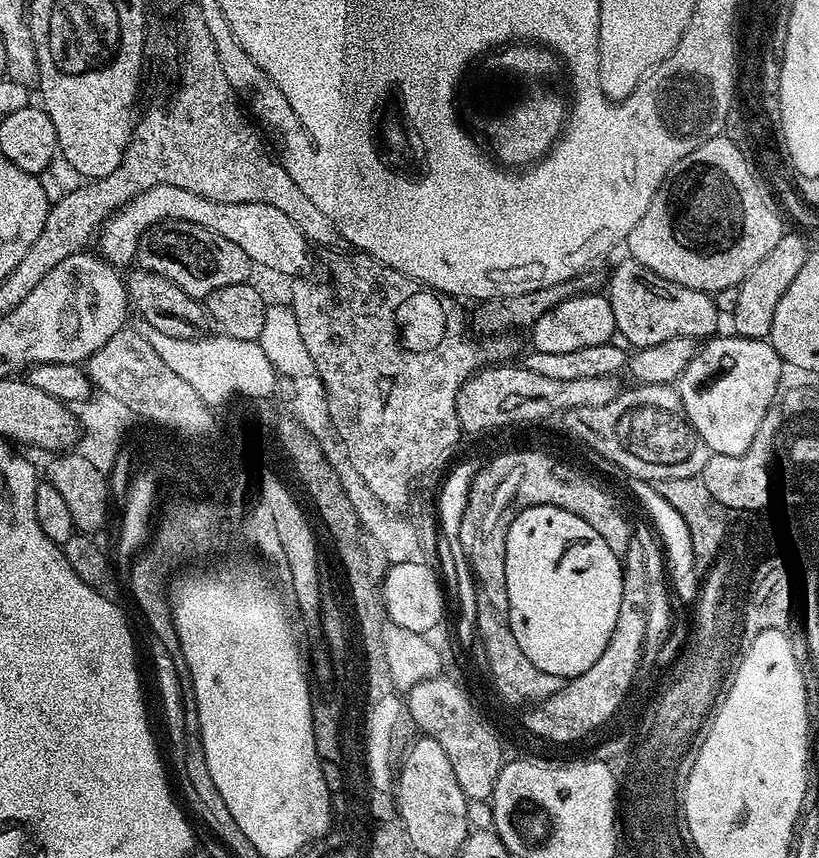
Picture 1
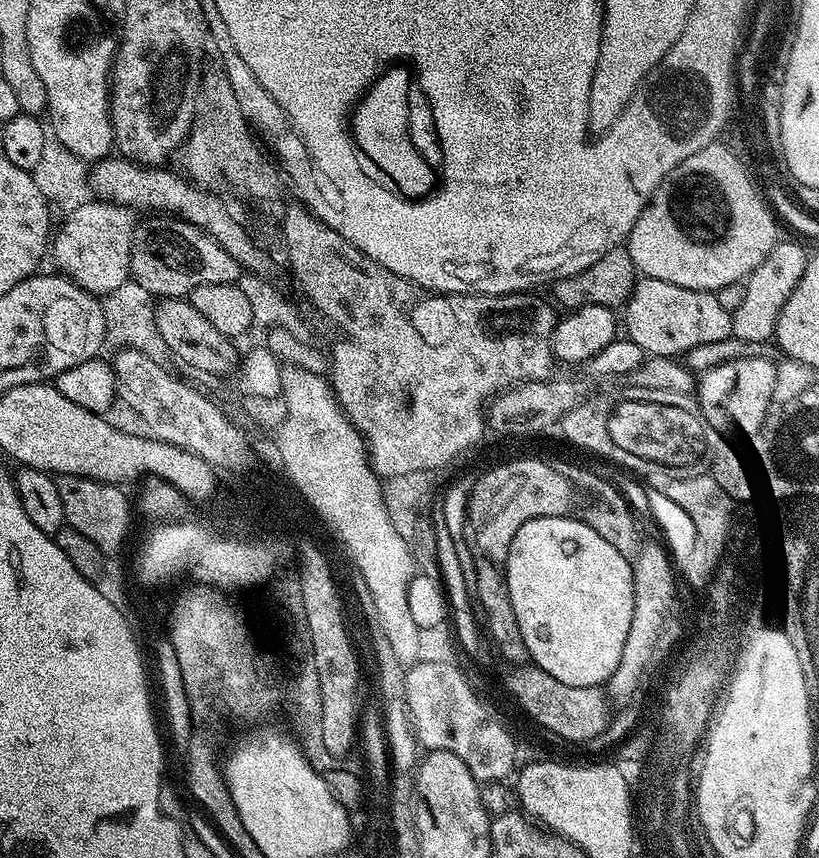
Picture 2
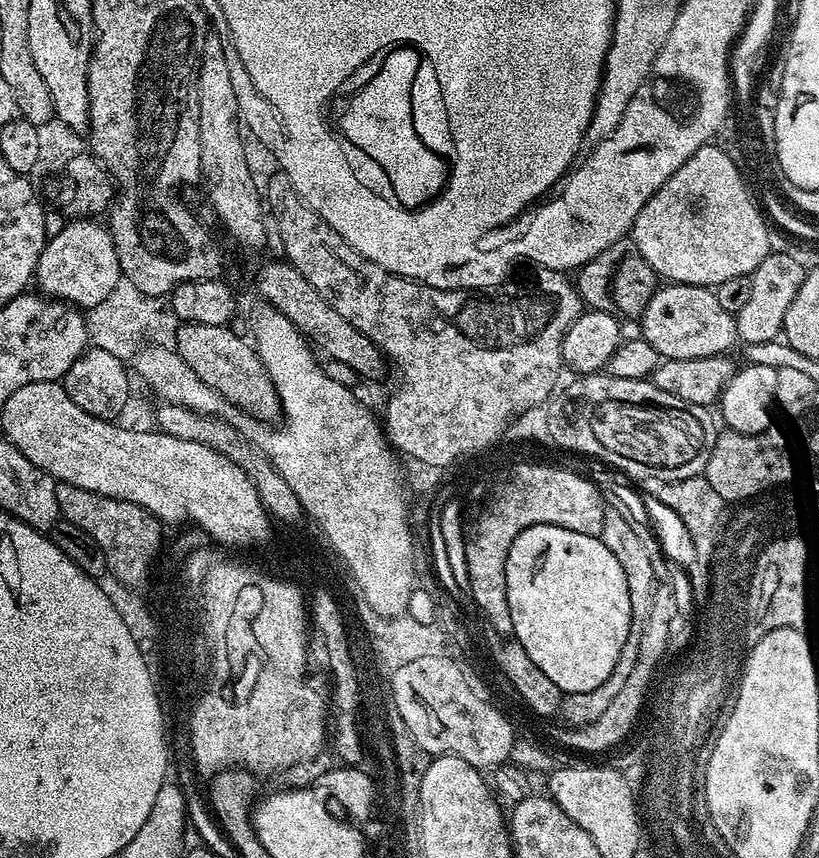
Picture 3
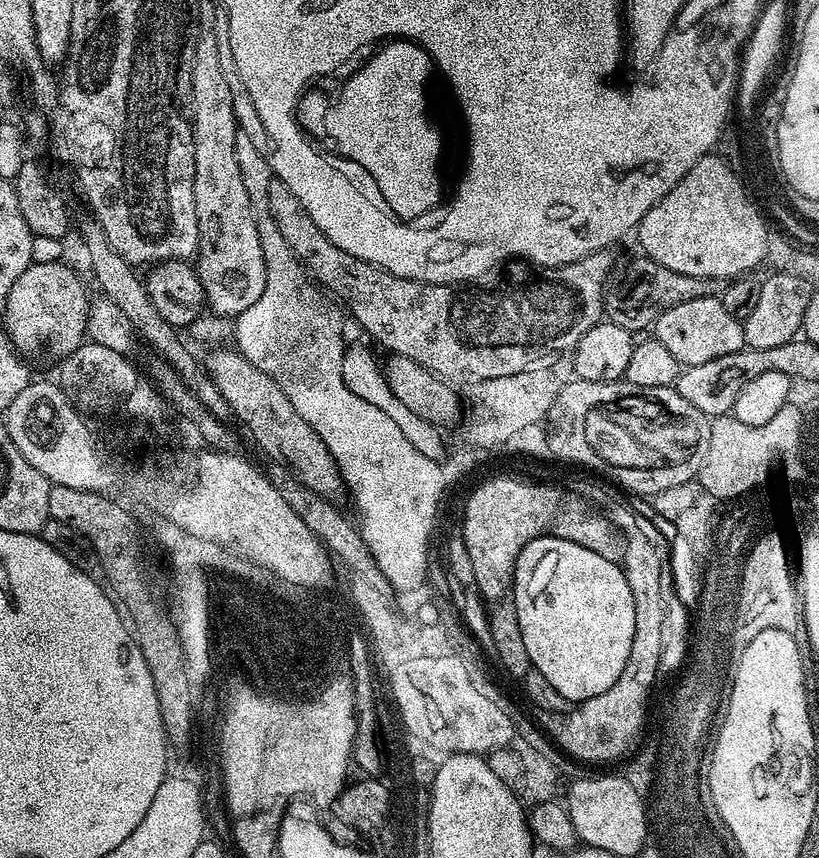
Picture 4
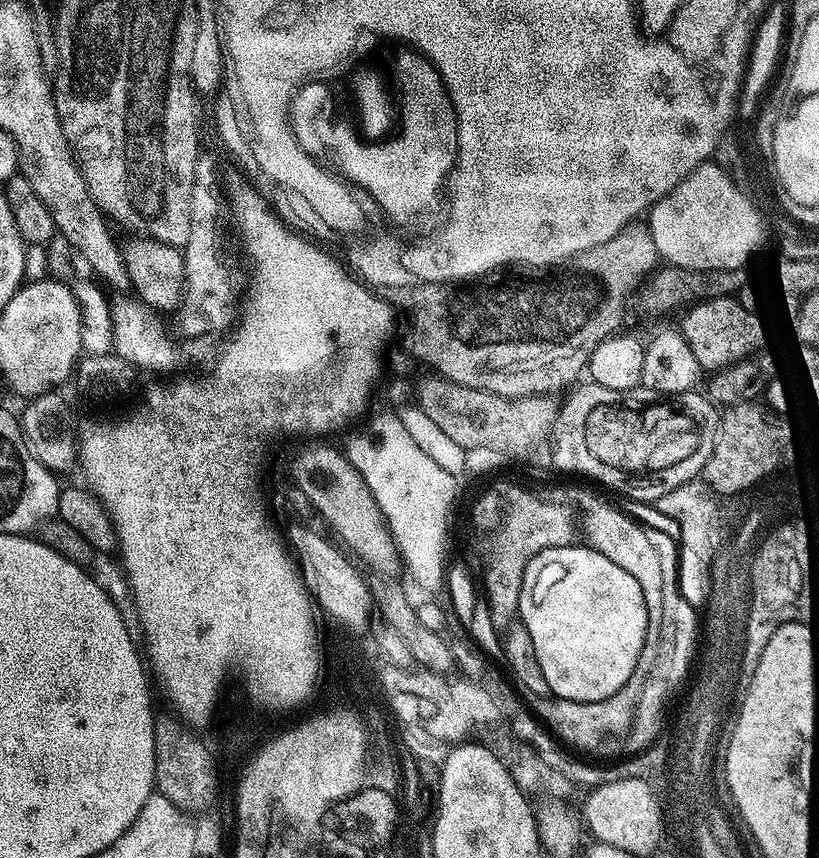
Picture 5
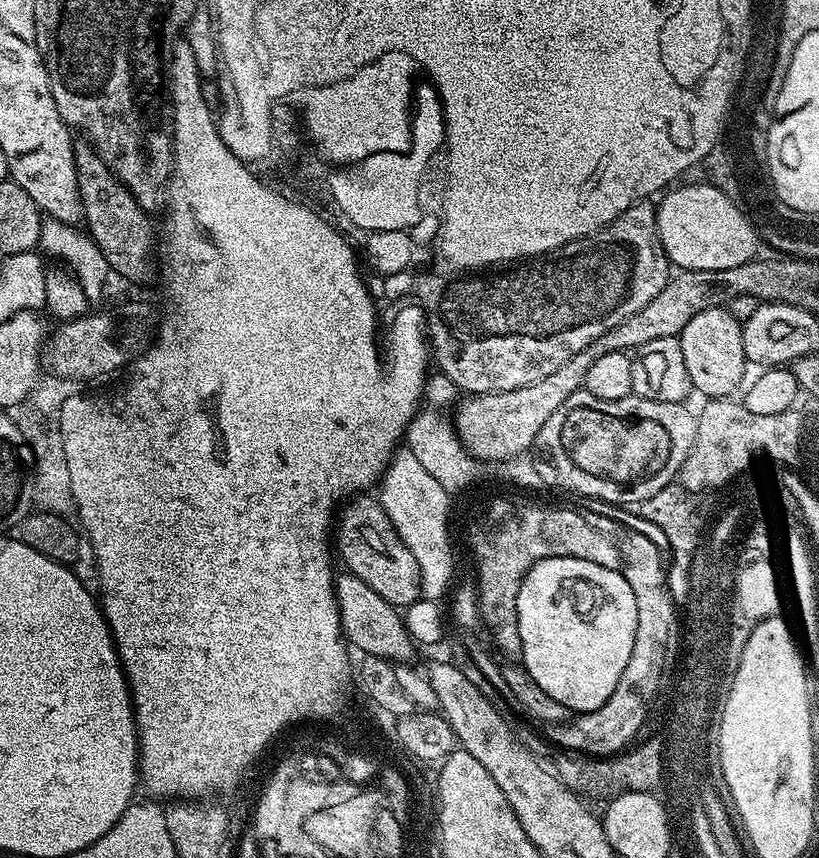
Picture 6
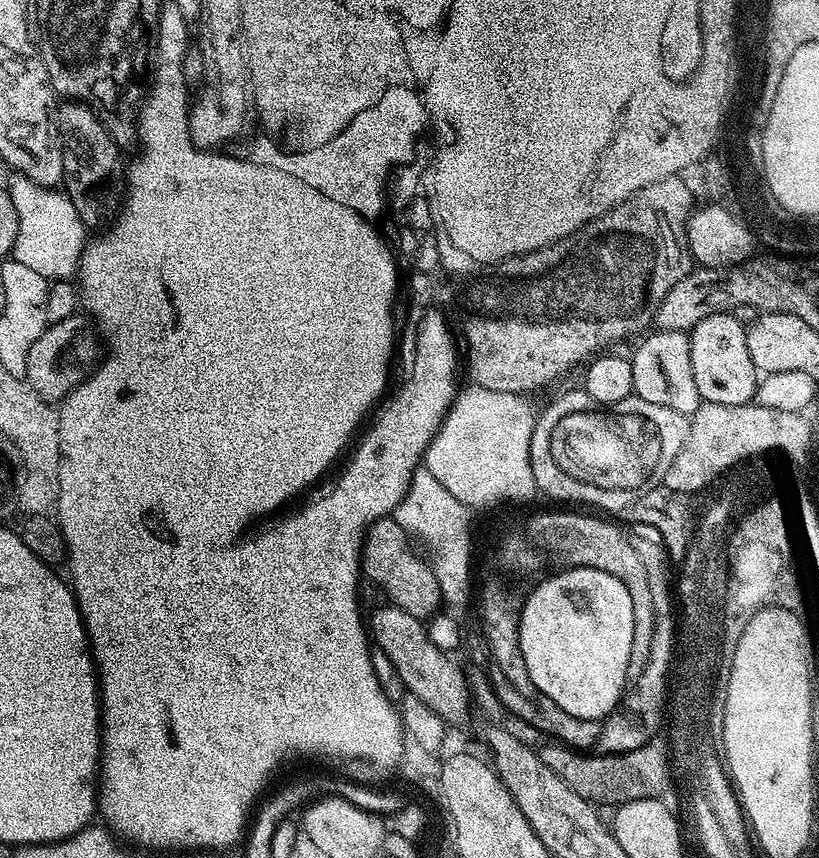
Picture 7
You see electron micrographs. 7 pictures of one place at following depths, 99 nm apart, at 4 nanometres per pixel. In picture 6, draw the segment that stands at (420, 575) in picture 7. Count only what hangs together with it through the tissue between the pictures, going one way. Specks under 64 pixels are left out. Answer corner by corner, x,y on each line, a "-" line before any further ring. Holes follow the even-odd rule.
372,494
357,495
339,509
338,523
334,528
334,548
339,559
340,556
344,559
348,567
345,569
351,575
362,578
362,582
366,582
374,594
390,602
397,610
403,610
421,599
418,562
414,562
414,554
410,554
394,530
379,499
375,495
368,495

